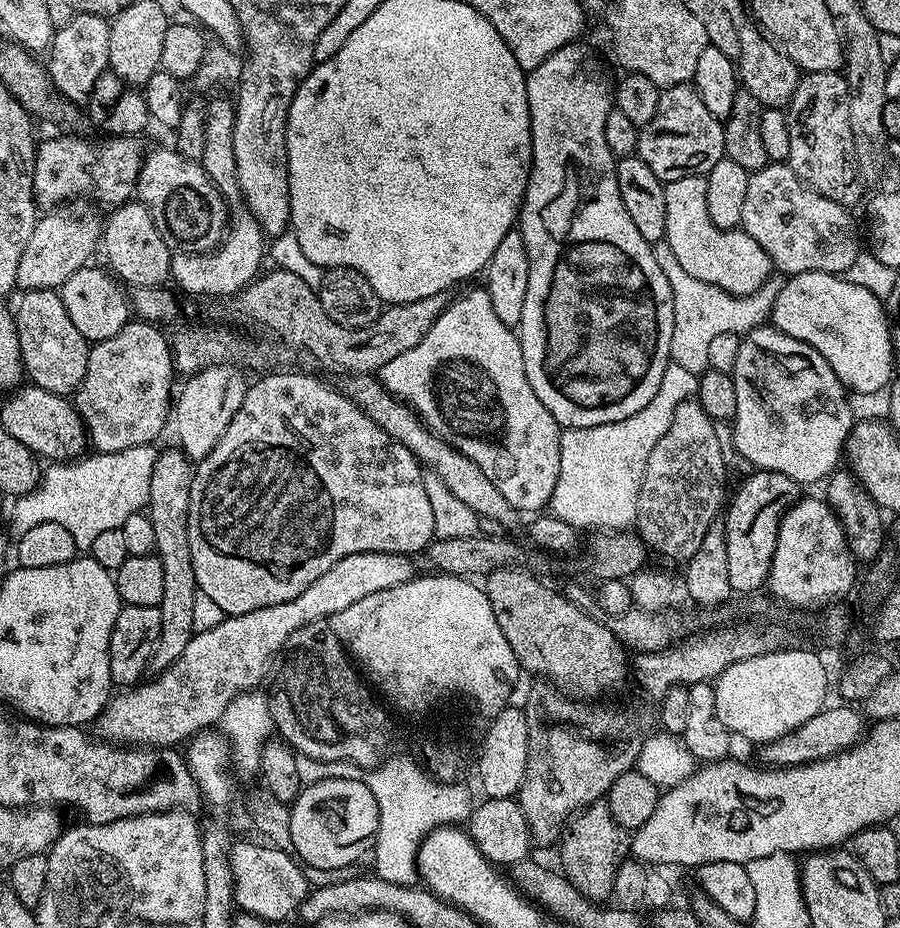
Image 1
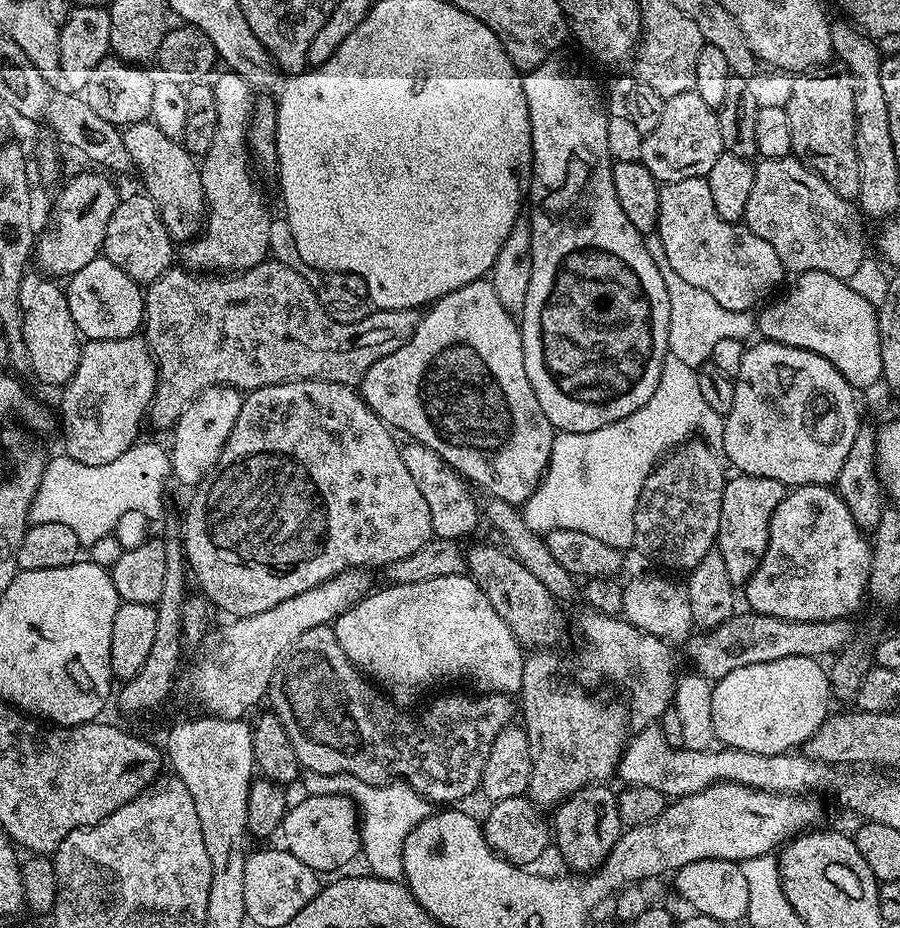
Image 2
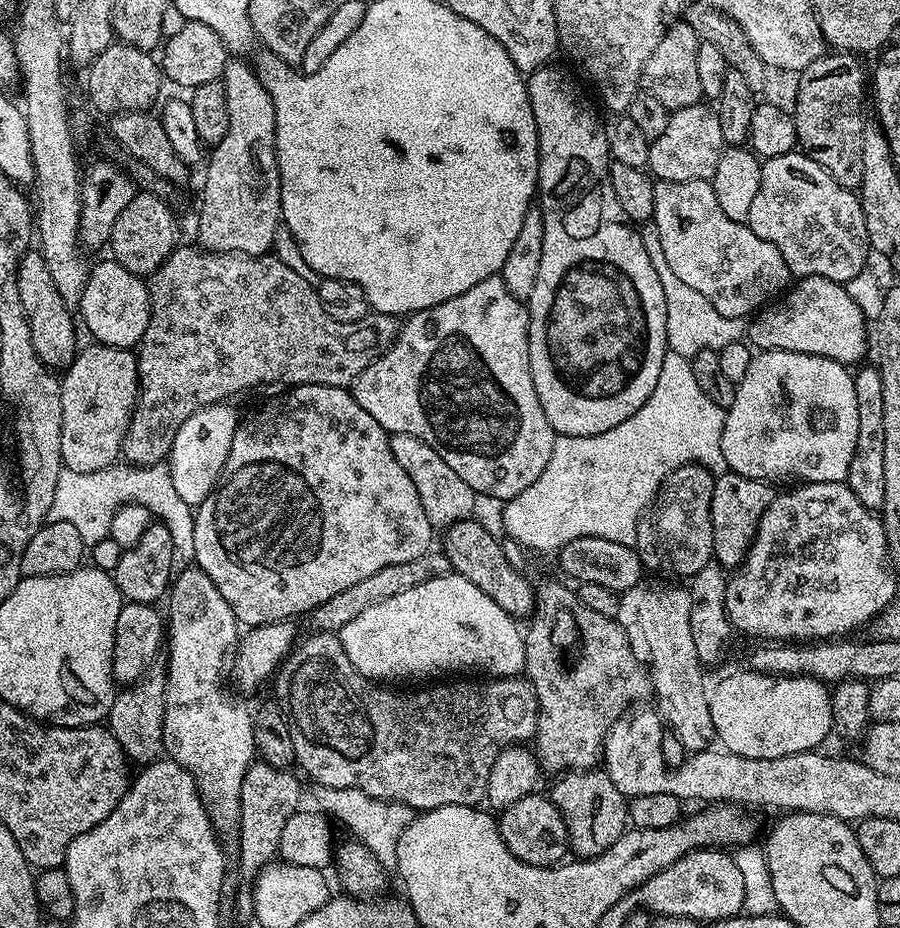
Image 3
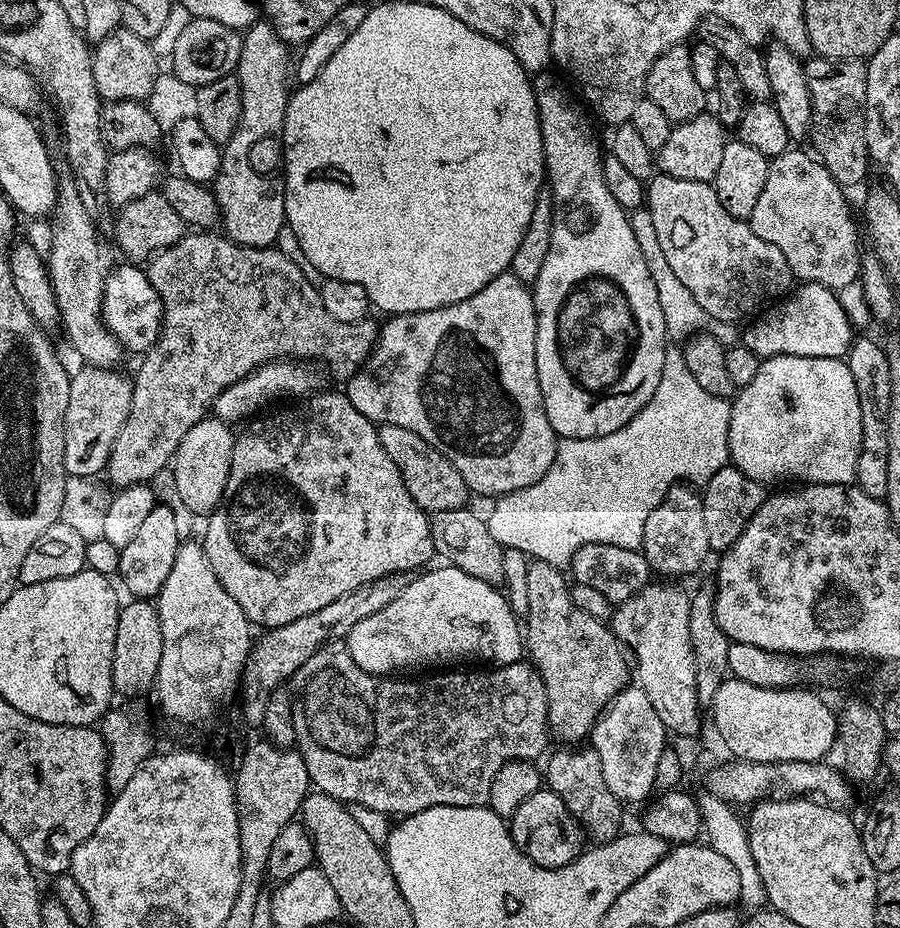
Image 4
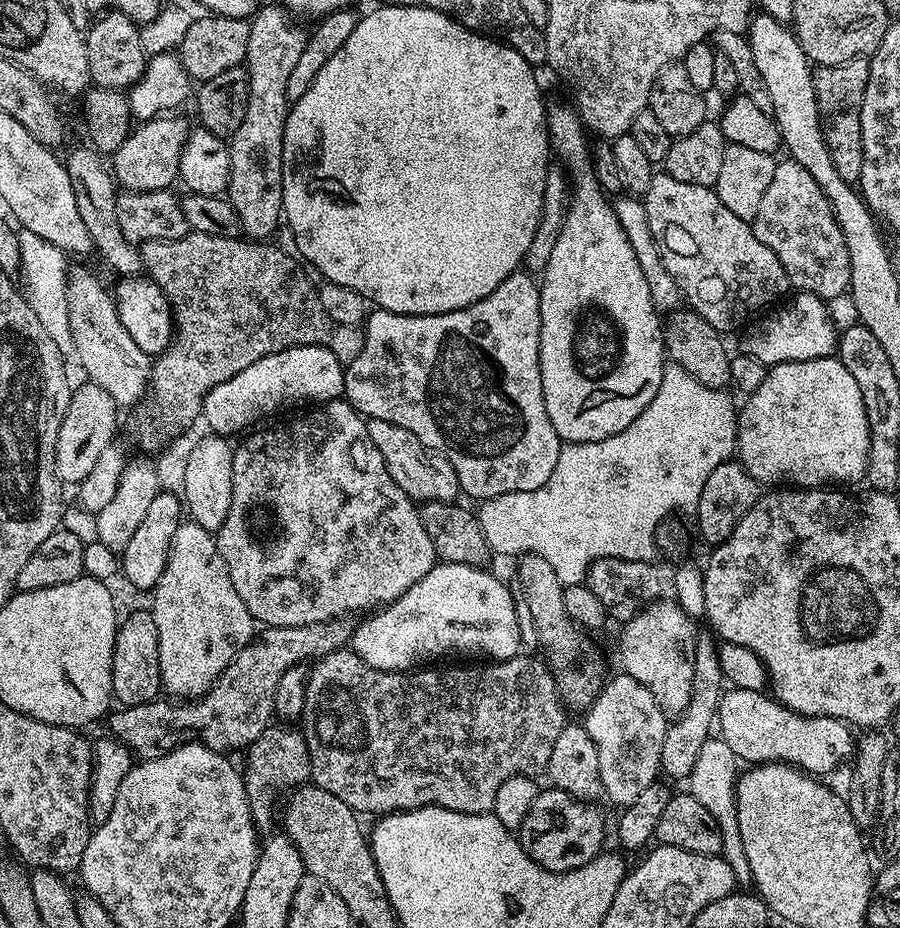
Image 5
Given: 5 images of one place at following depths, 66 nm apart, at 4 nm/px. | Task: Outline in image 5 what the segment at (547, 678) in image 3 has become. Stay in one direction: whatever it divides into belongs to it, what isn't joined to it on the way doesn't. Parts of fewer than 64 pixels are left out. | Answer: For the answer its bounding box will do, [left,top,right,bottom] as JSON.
[514,552,602,713]

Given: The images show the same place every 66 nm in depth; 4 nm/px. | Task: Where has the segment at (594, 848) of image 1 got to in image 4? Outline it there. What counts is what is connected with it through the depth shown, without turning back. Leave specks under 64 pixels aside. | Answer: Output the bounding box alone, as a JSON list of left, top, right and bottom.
[546,746,624,842]

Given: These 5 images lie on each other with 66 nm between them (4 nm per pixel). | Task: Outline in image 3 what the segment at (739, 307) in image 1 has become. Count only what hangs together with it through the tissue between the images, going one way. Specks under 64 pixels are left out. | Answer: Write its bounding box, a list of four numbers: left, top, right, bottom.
[639,222,746,359]

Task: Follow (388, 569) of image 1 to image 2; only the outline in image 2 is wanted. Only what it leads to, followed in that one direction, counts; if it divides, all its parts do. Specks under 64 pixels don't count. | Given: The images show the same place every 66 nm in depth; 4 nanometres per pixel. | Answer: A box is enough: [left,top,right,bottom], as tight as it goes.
[188,568,373,720]

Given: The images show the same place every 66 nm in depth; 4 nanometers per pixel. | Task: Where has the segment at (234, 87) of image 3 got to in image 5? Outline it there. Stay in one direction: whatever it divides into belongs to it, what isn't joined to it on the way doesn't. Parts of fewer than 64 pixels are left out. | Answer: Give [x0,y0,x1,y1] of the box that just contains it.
[226,2,308,242]

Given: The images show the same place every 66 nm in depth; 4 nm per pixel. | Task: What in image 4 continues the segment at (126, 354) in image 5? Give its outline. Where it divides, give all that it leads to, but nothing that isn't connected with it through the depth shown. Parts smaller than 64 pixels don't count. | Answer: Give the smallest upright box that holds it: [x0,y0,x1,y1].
[46,175,125,368]

